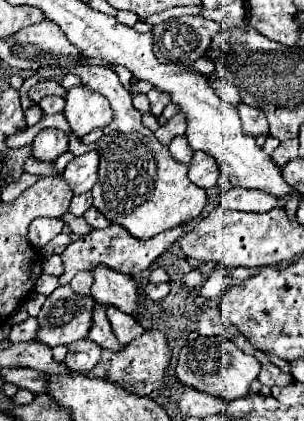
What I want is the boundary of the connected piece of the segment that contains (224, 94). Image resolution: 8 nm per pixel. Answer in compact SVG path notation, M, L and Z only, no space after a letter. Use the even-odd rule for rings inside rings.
M213 75L209 77L209 83L211 87L215 89L215 93L225 101L225 103L231 103L233 107L237 107L241 103L241 95L239 95L239 89L233 87L231 83L227 81L221 81L221 79L215 79Z

